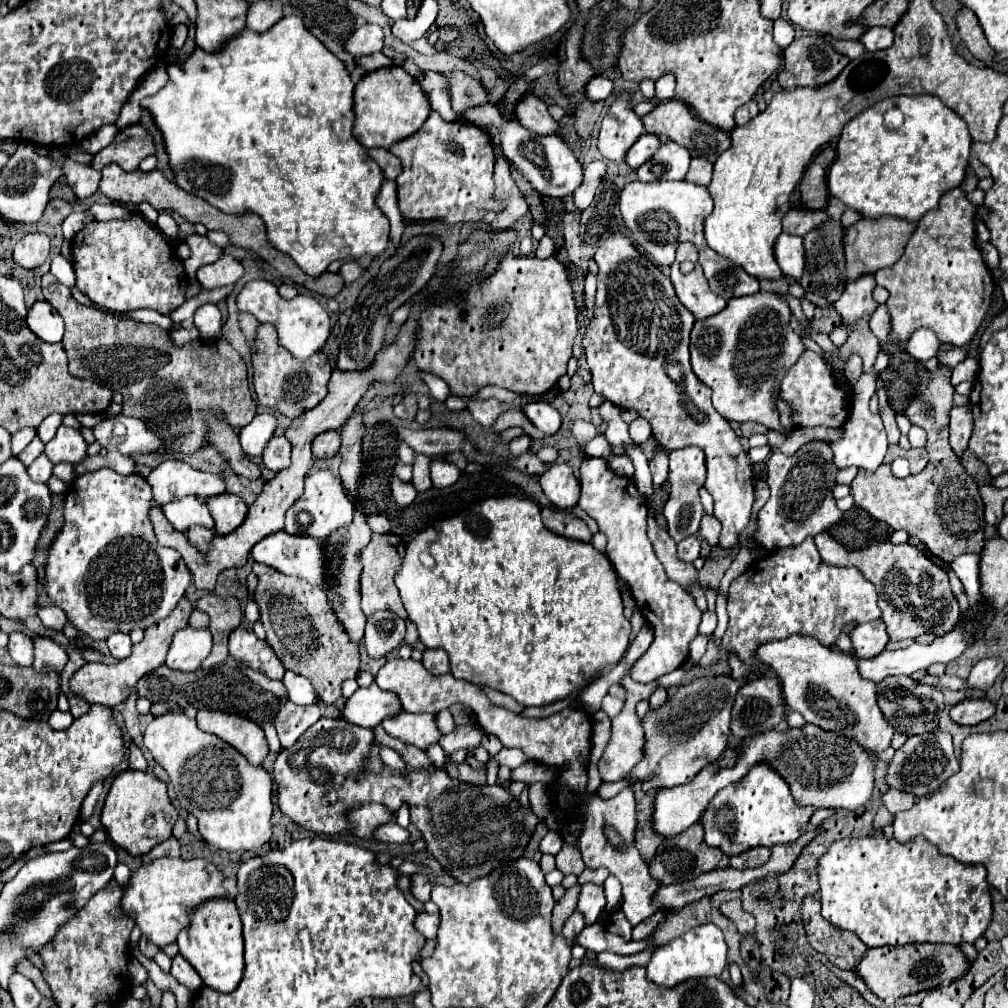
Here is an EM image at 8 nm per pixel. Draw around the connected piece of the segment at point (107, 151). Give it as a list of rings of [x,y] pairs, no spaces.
[[[132,125],[122,129],[114,141],[98,151],[92,159],[92,167],[102,171],[108,163],[118,163],[124,171],[134,171],[138,165],[156,153],[152,135],[142,125]]]

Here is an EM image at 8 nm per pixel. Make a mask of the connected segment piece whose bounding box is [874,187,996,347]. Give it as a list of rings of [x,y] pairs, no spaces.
[[[960,187],[954,191],[948,191],[940,199],[938,211],[934,211],[934,213],[930,211],[930,215],[924,215],[918,221],[916,231],[912,233],[910,241],[906,243],[904,255],[894,265],[876,271],[876,275],[874,275],[876,283],[886,287],[890,293],[886,305],[892,315],[894,339],[908,341],[916,329],[926,327],[926,329],[932,329],[942,343],[962,347],[974,337],[974,333],[982,325],[982,321],[988,313],[988,307],[992,303],[992,293],[994,293],[996,281],[976,245],[974,215],[976,215],[976,207],[966,199],[966,193]]]

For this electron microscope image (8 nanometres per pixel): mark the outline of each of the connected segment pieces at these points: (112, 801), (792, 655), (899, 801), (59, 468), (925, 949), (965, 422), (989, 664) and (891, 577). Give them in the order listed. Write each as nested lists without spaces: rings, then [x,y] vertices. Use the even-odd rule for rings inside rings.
[[[126,769],[116,775],[102,809],[102,825],[108,837],[112,839],[114,845],[118,845],[130,855],[144,855],[158,843],[170,839],[176,819],[178,819],[178,811],[168,799],[166,783],[158,781],[150,773],[140,773],[134,769]],[[146,817],[154,819],[150,827],[146,827],[144,823]]]
[[[792,635],[788,639],[762,645],[756,657],[768,663],[780,677],[788,709],[798,711],[806,723],[856,741],[870,757],[876,757],[890,747],[894,729],[880,713],[874,683],[860,675],[858,665],[850,655],[834,647],[822,647],[816,639]]]
[[[890,789],[886,795],[884,795],[884,805],[890,813],[898,813],[902,809],[910,809],[914,807],[914,801],[918,801],[914,795],[906,793],[906,791],[896,791],[896,789]]]
[[[60,463],[60,465],[54,465],[54,477],[64,481],[66,485],[70,485],[76,479],[76,471],[68,463]]]
[[[908,943],[902,947],[882,945],[864,951],[854,967],[854,973],[866,983],[866,987],[880,999],[900,999],[918,991],[930,991],[938,985],[952,983],[958,975],[964,975],[968,967],[966,957],[954,945],[934,943]]]
[[[952,407],[950,411],[950,445],[954,451],[964,451],[972,435],[972,413],[970,407]]]
[[[984,659],[970,671],[970,675],[966,679],[966,685],[970,689],[988,691],[992,687],[992,683],[996,681],[996,677],[1002,673],[1002,669],[1004,669],[1004,661],[1000,661],[1000,659]]]
[[[820,533],[816,537],[816,547],[826,563],[856,565],[862,575],[876,585],[878,607],[882,611],[882,621],[888,627],[890,641],[916,639],[924,633],[944,635],[958,621],[960,611],[956,597],[950,591],[946,571],[908,543],[892,545],[890,541],[882,541],[860,551],[846,551],[830,533]]]

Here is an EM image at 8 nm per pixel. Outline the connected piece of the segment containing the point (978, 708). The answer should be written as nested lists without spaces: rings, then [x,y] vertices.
[[[966,697],[964,701],[956,703],[950,709],[950,717],[952,717],[952,721],[956,721],[960,725],[976,725],[976,723],[982,723],[982,721],[990,719],[994,715],[994,711],[996,711],[996,707],[988,699]]]

